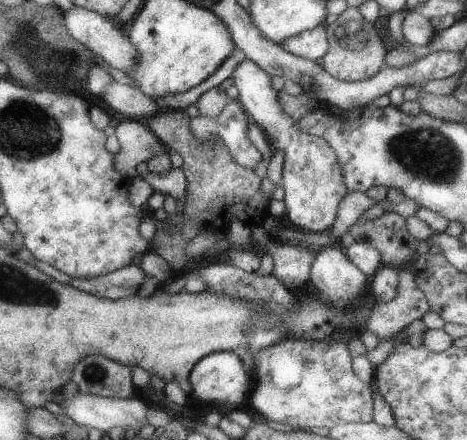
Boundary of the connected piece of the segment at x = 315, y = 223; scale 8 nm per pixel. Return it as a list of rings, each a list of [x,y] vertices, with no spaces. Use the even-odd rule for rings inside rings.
[[[247,57],[235,66],[230,78],[237,88],[237,100],[247,113],[247,118],[265,134],[273,152],[283,152],[280,186],[284,190],[285,216],[293,226],[306,232],[329,230],[337,218],[339,202],[345,194],[349,194],[332,146],[323,138],[313,138],[313,135],[297,128],[297,122],[283,113],[277,100],[278,90],[271,86],[271,77]]]

